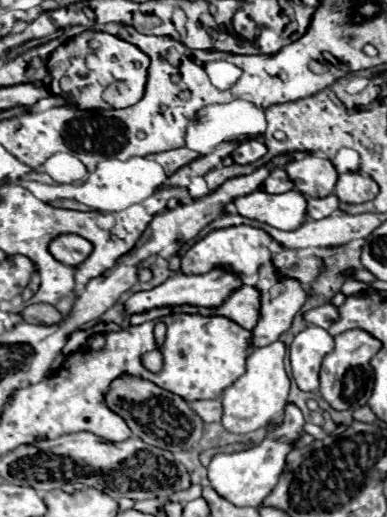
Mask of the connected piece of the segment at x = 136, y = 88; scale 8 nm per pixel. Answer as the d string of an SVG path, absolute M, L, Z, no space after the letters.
M84 31L82 35L78 35L78 37L74 37L74 39L70 39L66 45L62 45L58 51L66 51L66 57L62 55L62 61L68 61L66 63L66 71L70 71L70 81L76 81L76 89L82 93L86 87L90 89L90 93L88 93L88 105L84 105L84 101L82 101L82 105L80 107L102 107L102 109L122 109L122 107L130 107L130 105L134 105L134 103L138 103L140 99L142 99L142 95L144 95L144 87L146 87L146 77L148 77L148 67L150 67L150 57L146 55L146 53L142 53L136 45L132 45L132 43L128 43L128 41L124 41L124 39L120 39L120 37L114 37L114 35L108 35L108 33L100 33L100 31Z

